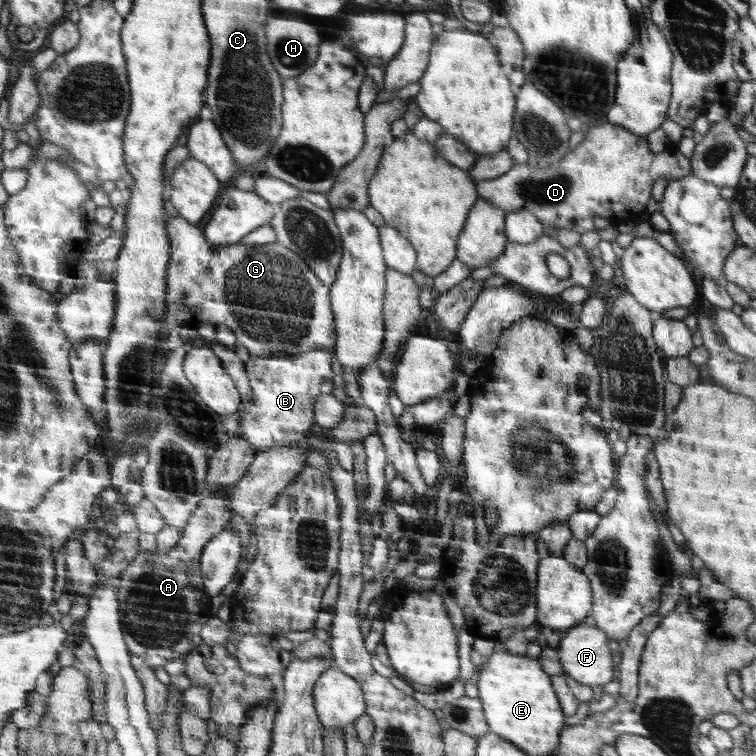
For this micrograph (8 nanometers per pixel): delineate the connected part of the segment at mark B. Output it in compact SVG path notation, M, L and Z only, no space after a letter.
M312 350L297 355L278 355L278 357L252 357L245 362L246 374L252 388L252 405L239 415L239 432L252 446L256 453L266 453L268 450L280 448L280 446L292 446L302 441L308 435L310 426L315 424L314 404L318 396L332 392L332 370L330 370L330 358L333 350Z

